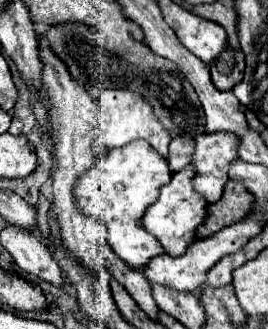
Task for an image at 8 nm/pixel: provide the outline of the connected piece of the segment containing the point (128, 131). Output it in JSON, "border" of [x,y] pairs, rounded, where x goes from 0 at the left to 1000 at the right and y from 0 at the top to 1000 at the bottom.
{"border":[[[407,267],[384,280],[377,292],[377,334],[362,347],[362,389],[369,389],[369,413],[392,432],[399,450],[437,450],[437,444],[466,444],[489,426],[534,419],[549,426],[593,468],[623,474],[623,444],[638,432],[638,413],[623,407],[623,395],[601,383],[601,371],[586,365],[586,353],[571,347],[563,316],[526,292],[526,286],[496,286],[489,274],[451,274],[451,267]]]}

